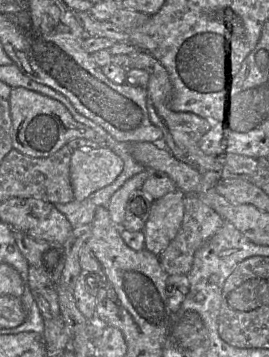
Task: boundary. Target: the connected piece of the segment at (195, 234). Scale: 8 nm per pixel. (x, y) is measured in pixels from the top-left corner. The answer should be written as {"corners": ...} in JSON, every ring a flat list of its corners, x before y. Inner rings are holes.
{"corners":[[184,194,184,216,176,237,158,256,165,272,187,275,196,252,221,228,225,220,196,195]]}

